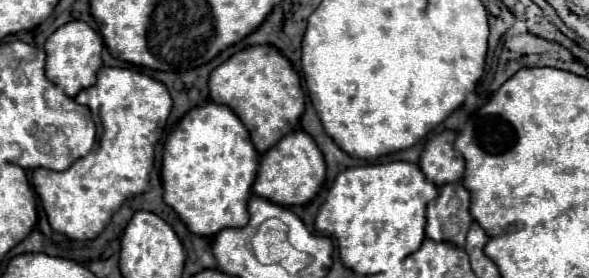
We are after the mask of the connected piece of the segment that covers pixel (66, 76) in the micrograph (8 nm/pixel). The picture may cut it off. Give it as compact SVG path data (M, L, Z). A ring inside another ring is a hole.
M70 21L56 29L44 43L46 51L46 77L58 85L68 97L76 97L78 91L96 83L96 71L102 67L100 51L104 47L102 37L84 21Z

